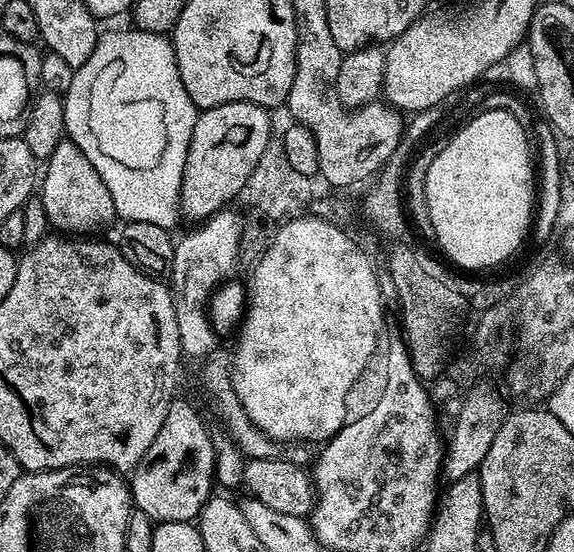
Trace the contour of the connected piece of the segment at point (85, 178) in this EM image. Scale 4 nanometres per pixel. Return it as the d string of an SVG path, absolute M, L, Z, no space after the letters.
M63 139L52 156L45 161L42 177L38 197L44 204L45 216L53 229L58 228L60 230L57 231L64 234L84 236L86 232L104 230L113 221L117 221L108 186L104 180L100 180L100 174L88 158L69 139Z

